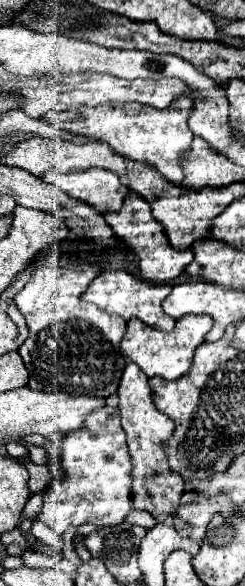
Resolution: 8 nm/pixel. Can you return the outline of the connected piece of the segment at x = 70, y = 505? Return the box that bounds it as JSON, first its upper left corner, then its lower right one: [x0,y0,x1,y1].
[36,406,134,534]

